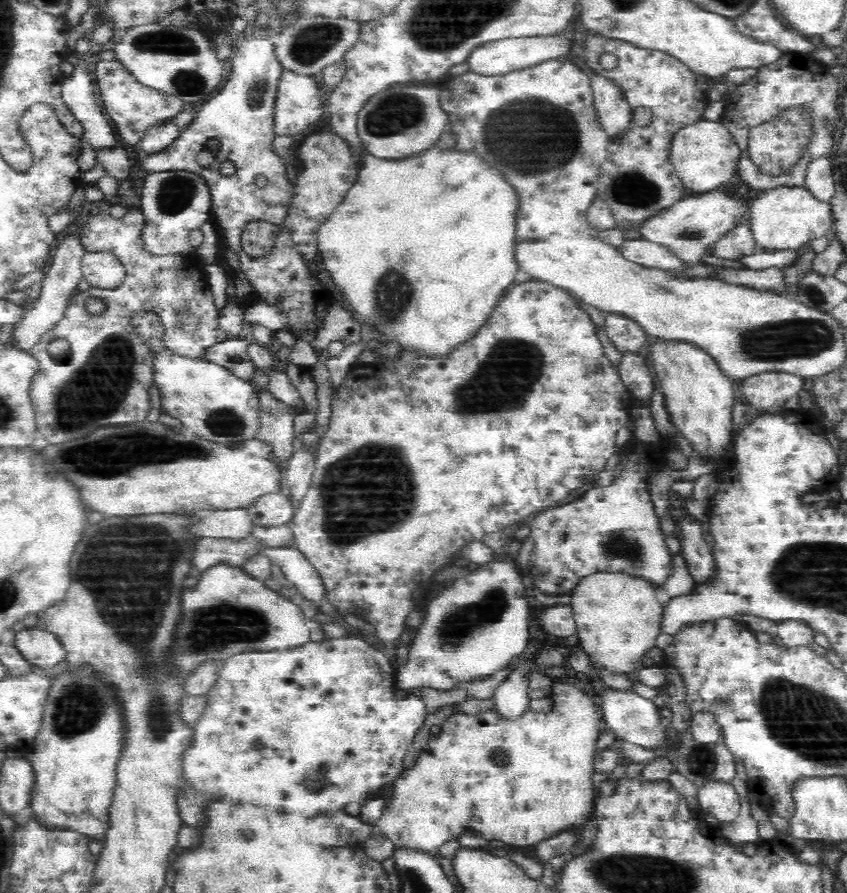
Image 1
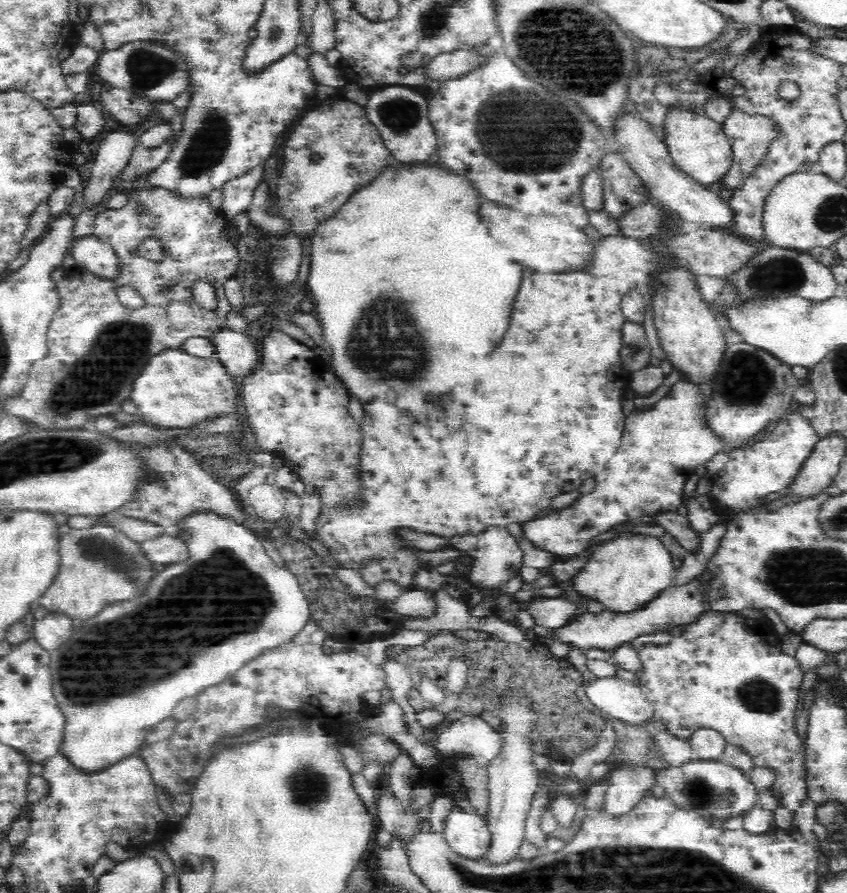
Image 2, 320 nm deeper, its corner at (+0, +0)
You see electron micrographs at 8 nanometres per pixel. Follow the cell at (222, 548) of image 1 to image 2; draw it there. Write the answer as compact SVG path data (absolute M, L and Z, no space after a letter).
M160 536L160 538L143 542L143 551L154 562L160 564L178 564L189 559L189 548L185 540L176 536Z

